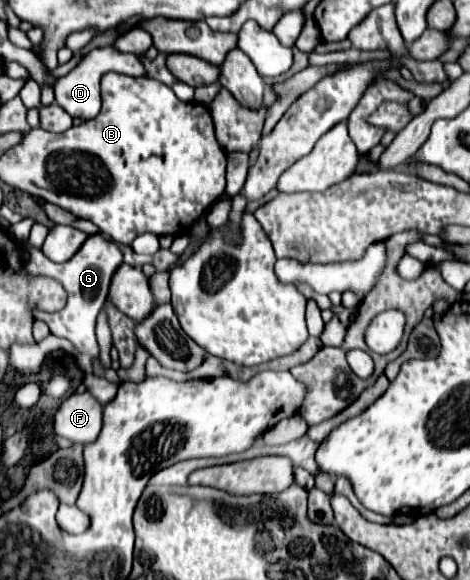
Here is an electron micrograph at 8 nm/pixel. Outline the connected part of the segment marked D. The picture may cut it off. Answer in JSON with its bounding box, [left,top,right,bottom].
[55,47,145,119]

